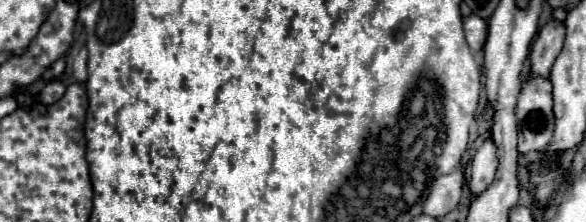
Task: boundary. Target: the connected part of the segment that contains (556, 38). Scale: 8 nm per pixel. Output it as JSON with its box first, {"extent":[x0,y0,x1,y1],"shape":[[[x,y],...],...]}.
{"extent":[530,19,566,77],"shape":[[[550,19],[534,37],[532,53],[530,53],[530,73],[548,77],[552,63],[556,61],[558,53],[562,51],[566,37],[566,27],[558,19]]]}

